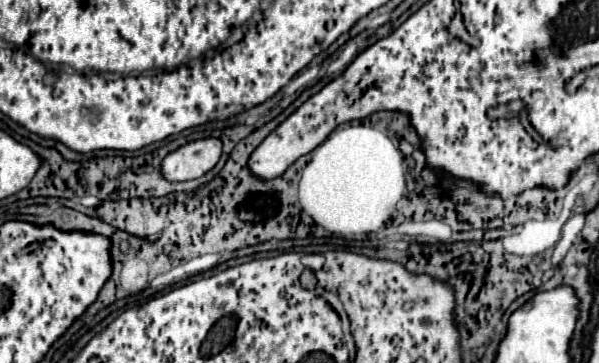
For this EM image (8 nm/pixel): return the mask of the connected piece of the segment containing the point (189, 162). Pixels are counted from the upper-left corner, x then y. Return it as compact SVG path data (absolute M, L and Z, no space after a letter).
M207 137L191 141L177 151L169 153L161 163L161 173L171 183L197 179L211 171L221 157L221 141Z

